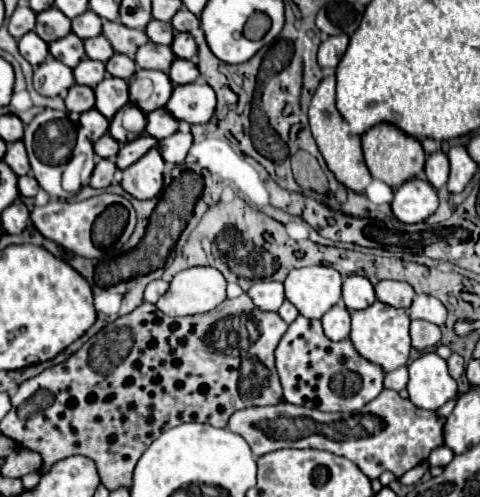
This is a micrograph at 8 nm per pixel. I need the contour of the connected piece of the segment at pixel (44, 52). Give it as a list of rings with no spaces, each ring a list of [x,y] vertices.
[[[27,32],[27,34],[19,40],[19,52],[21,52],[33,66],[39,66],[39,64],[49,56],[49,46],[47,46],[47,42],[43,42],[35,32]]]

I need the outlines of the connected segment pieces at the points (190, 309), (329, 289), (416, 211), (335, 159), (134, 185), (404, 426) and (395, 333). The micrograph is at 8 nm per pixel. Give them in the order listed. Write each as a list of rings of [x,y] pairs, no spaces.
[[[211,266],[181,270],[169,290],[155,304],[167,316],[191,316],[211,312],[225,300],[225,278]]]
[[[329,266],[291,270],[285,278],[285,298],[305,318],[321,318],[341,300],[341,274]]]
[[[411,178],[395,188],[393,214],[403,224],[417,224],[427,220],[437,210],[437,192],[425,180]]]
[[[335,76],[321,80],[321,84],[319,84],[319,88],[311,100],[311,106],[309,106],[309,124],[311,124],[313,138],[319,146],[319,152],[323,154],[327,168],[333,172],[337,182],[341,182],[343,186],[347,186],[349,190],[353,190],[357,194],[365,194],[367,184],[373,178],[365,166],[365,160],[363,160],[361,138],[351,134],[349,126],[345,124],[345,120],[341,118],[341,114],[335,108]]]
[[[151,148],[143,158],[125,168],[121,186],[139,200],[151,200],[163,190],[163,158]]]
[[[383,390],[355,414],[319,412],[283,400],[275,406],[243,408],[233,412],[227,428],[243,436],[255,456],[283,448],[327,450],[349,458],[367,478],[373,480],[379,478],[383,470],[401,476],[419,462],[425,462],[431,450],[443,444],[443,424],[445,418],[439,418],[435,412],[413,406],[411,400],[403,400],[395,390]]]
[[[375,302],[365,310],[351,312],[351,342],[365,360],[381,366],[383,372],[397,370],[399,366],[407,364],[411,352],[409,316],[405,314],[405,310],[397,310],[381,302]]]

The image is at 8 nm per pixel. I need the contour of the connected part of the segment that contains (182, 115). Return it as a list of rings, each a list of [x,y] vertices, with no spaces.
[[[185,84],[175,86],[167,110],[189,124],[205,124],[215,112],[215,92],[209,84]]]

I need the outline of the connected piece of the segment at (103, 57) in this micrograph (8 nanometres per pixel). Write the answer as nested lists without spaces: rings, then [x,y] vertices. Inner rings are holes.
[[[101,34],[101,36],[95,36],[95,38],[87,38],[85,40],[85,54],[93,60],[101,60],[101,62],[107,62],[115,50],[111,48],[111,42]]]

